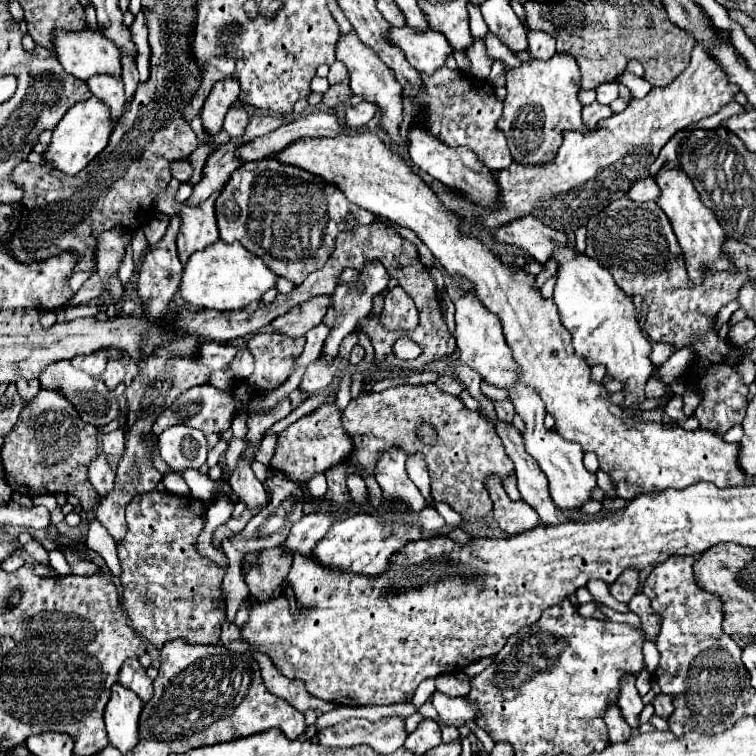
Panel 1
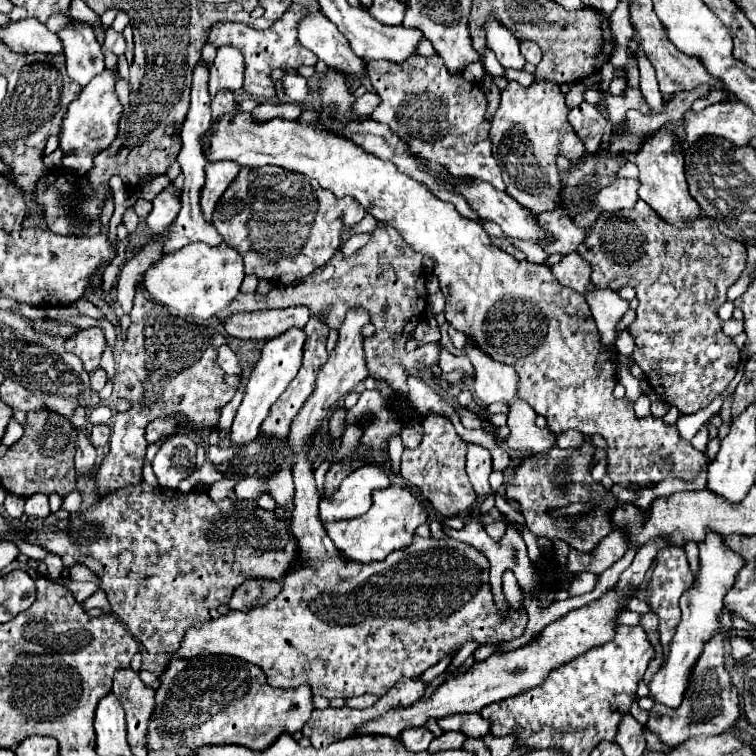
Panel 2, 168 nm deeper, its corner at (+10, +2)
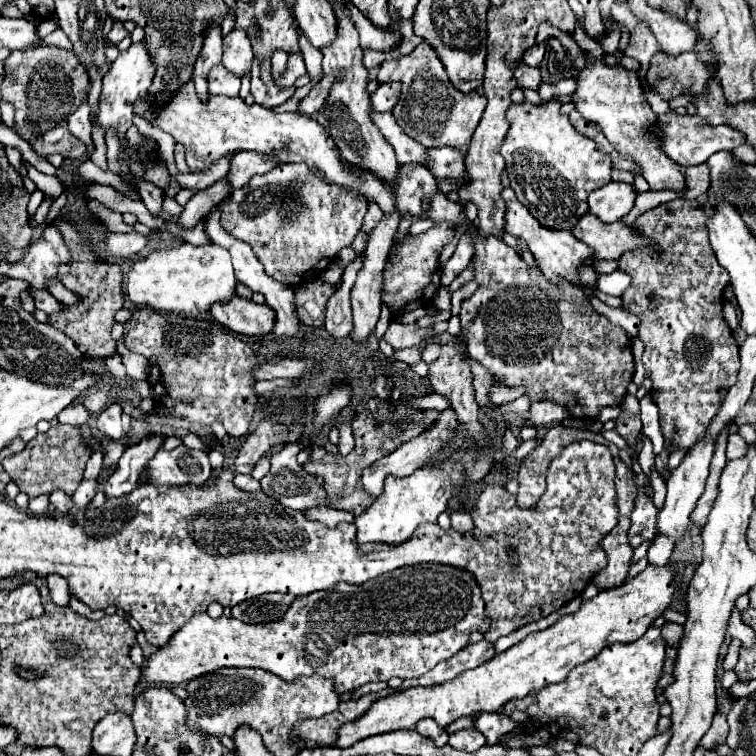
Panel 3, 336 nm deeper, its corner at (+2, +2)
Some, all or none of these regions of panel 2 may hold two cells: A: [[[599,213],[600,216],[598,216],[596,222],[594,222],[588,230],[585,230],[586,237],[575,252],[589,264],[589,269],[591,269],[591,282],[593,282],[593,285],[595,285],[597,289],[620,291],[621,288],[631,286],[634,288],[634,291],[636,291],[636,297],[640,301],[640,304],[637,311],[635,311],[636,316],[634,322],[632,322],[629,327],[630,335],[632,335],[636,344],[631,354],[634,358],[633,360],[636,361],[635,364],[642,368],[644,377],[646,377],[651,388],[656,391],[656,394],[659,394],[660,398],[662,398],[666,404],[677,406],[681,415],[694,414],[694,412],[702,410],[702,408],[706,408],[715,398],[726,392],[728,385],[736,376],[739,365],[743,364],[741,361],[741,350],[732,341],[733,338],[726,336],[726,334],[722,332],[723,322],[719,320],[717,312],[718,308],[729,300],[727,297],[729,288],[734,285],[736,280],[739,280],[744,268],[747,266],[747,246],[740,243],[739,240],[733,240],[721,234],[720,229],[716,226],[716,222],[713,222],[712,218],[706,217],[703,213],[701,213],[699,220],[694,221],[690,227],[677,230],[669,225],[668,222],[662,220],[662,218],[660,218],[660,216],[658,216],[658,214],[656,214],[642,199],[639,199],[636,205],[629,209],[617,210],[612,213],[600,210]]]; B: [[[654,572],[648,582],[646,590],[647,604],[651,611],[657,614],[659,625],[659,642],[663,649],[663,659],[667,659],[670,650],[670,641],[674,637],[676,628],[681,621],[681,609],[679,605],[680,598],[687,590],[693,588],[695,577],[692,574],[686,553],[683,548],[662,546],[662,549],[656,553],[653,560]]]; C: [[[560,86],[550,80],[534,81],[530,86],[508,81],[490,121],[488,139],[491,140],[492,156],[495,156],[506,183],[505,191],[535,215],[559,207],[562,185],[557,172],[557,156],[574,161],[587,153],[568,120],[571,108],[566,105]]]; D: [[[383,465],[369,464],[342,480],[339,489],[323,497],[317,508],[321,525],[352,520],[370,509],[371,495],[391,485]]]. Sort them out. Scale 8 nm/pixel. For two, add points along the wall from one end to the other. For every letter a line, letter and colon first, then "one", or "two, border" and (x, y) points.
A: one
B: one
C: one
D: one

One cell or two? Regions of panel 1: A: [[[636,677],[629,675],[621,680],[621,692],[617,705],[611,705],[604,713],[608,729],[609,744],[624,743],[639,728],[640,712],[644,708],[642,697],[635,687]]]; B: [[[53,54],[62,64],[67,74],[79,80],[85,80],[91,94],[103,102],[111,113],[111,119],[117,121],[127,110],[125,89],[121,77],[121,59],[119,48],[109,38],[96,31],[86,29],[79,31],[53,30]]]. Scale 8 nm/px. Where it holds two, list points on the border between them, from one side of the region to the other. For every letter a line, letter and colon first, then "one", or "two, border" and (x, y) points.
A: two, border (616, 705), (619, 707), (621, 717), (634, 730)
B: two, border (120, 75), (118, 73), (96, 73), (85, 80)

